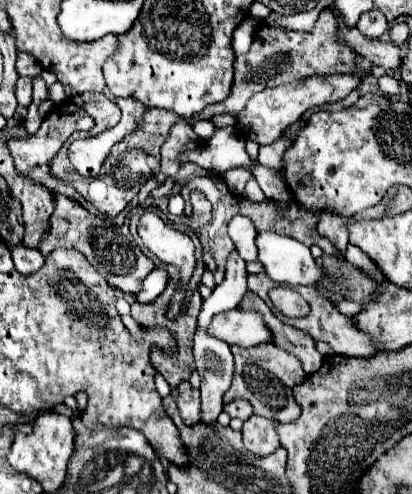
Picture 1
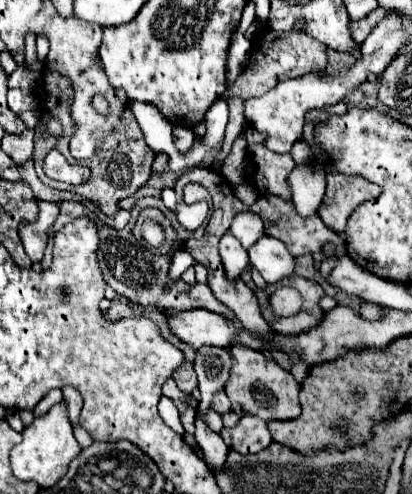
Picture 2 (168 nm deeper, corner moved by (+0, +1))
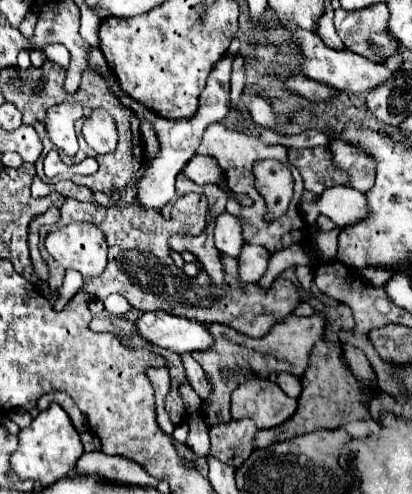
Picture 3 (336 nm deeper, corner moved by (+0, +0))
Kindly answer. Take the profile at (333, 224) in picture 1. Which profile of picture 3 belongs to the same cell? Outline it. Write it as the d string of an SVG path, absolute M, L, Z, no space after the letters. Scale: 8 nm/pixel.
M341 139L331 141L331 153L333 163L341 167L349 177L349 187L367 193L375 185L375 173L373 173L373 159L365 155L363 151L343 143Z

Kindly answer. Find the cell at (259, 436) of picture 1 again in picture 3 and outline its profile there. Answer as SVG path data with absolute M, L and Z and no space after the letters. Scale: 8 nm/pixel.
M231 419L229 423L219 423L219 425L213 425L211 427L211 453L217 455L223 463L227 465L233 465L233 467L239 467L251 453L253 453L253 441L255 441L255 435L257 435L257 425L251 421L251 419Z

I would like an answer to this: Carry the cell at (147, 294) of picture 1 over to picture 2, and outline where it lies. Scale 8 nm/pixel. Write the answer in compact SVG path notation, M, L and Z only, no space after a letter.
M177 250L175 256L173 256L173 264L171 264L171 278L179 278L189 266L193 266L195 260L191 258L191 254L187 254L187 250Z

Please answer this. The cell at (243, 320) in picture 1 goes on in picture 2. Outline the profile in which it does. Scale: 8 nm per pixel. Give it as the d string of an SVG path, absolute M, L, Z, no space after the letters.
M187 310L187 312L173 312L167 316L167 324L173 336L181 342L201 348L201 346L227 346L233 342L233 332L239 332L239 326L213 314L209 310Z

